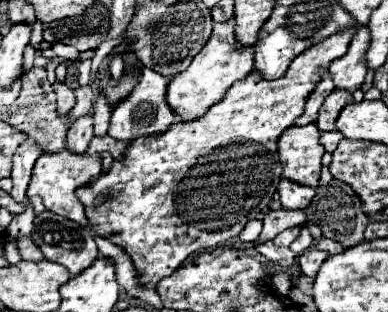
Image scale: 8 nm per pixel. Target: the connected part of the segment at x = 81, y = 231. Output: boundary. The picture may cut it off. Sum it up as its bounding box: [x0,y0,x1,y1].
[30,211,98,277]

